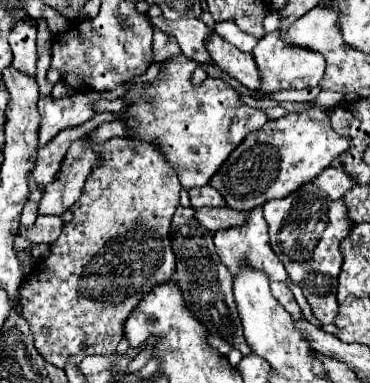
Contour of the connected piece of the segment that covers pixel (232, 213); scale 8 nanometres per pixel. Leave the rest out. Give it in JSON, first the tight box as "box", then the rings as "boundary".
{"box":[196,206,244,232],"boundary":[[[228,206],[224,208],[200,208],[196,210],[196,220],[206,226],[210,232],[230,228],[230,226],[240,226],[244,222],[244,214],[238,210],[232,210]]]}

